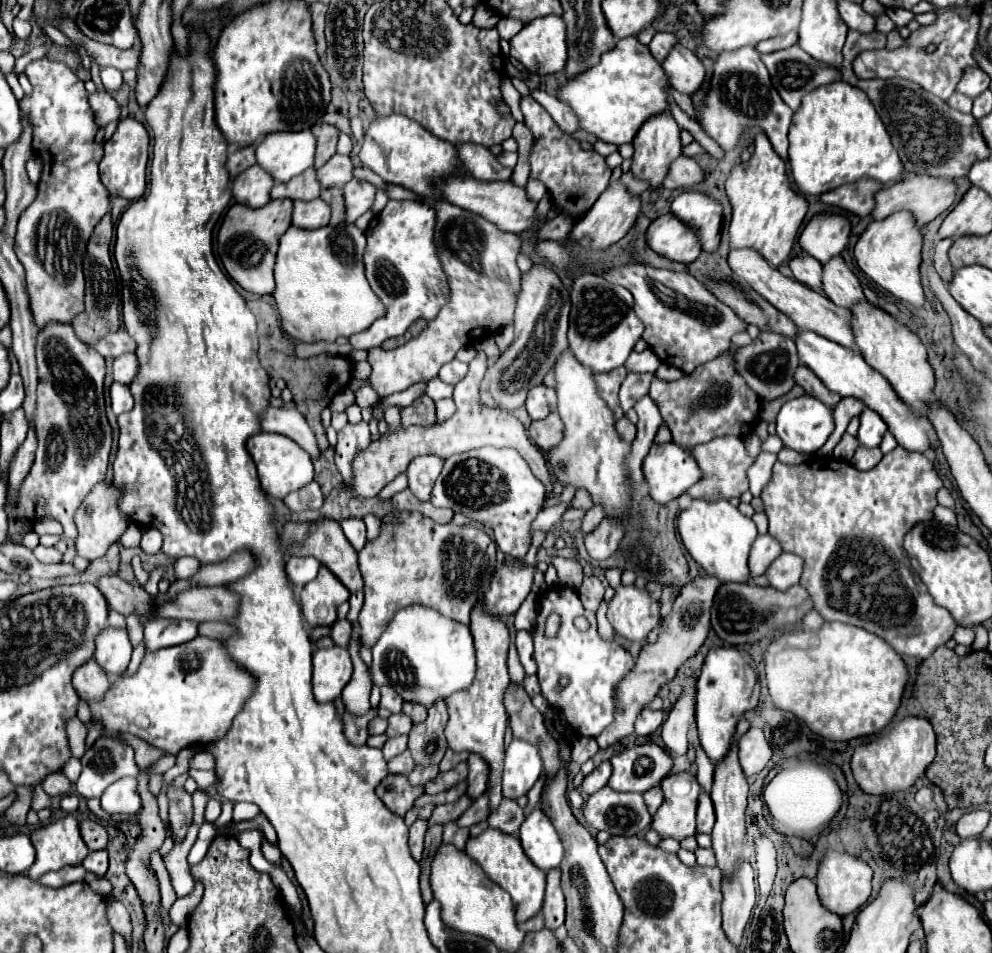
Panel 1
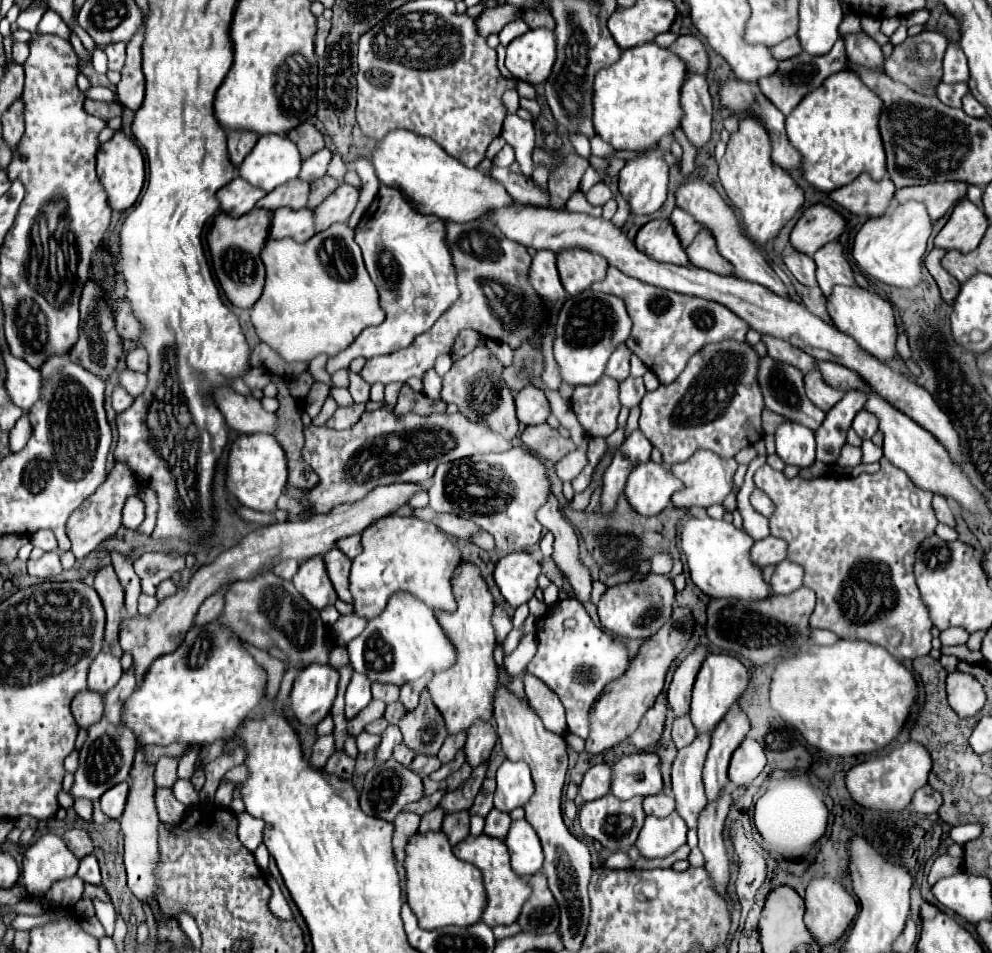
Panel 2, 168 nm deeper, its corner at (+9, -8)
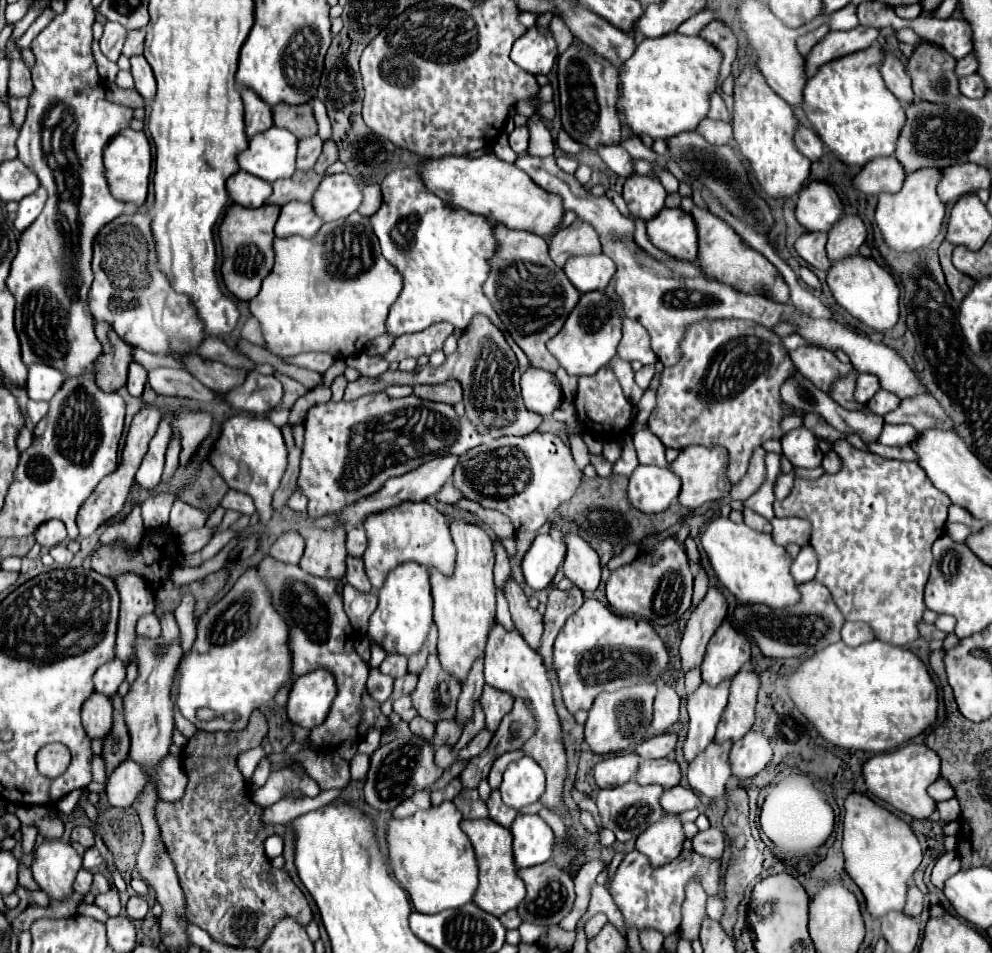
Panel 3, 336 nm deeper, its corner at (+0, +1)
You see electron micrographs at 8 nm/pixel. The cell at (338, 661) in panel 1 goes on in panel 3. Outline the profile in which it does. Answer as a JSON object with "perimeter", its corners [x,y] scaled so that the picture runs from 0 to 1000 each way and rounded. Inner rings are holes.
{"perimeter":[[[319,702],[296,715],[288,740],[290,754],[306,765],[321,763],[339,731],[339,717],[333,704]]]}

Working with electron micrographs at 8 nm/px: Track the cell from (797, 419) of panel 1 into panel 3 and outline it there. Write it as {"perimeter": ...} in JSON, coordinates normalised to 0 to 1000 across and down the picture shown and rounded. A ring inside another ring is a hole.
{"perimeter":[[[804,448],[790,456],[788,461],[788,475],[800,490],[821,492],[829,486],[829,473],[825,471],[823,459],[817,450]]]}

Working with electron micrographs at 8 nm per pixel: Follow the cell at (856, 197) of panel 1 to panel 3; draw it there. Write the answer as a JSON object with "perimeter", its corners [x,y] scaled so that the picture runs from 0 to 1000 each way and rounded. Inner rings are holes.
{"perimeter":[[[891,165],[891,167],[879,167],[879,171],[873,171],[869,179],[863,184],[863,198],[875,205],[887,205],[887,203],[903,203],[909,198],[913,179],[907,175],[907,169],[903,165]]]}

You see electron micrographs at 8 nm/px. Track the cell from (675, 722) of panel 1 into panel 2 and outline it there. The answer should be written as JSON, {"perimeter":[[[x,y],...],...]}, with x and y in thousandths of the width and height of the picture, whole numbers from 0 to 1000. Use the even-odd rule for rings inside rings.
{"perimeter":[[[701,680],[701,684],[695,686],[693,690],[689,690],[684,695],[682,703],[678,705],[678,714],[672,724],[672,739],[678,745],[680,756],[686,753],[689,749],[693,749],[697,743],[695,741],[697,739],[697,722],[699,722],[701,709],[703,709],[711,688],[713,688],[711,680]]]}

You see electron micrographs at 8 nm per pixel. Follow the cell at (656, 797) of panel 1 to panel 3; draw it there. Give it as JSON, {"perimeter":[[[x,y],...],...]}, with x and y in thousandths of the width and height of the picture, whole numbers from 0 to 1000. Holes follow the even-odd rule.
{"perimeter":[[[681,824],[681,826],[669,830],[665,845],[671,853],[688,853],[694,849],[702,849],[706,845],[706,836],[698,828]]]}

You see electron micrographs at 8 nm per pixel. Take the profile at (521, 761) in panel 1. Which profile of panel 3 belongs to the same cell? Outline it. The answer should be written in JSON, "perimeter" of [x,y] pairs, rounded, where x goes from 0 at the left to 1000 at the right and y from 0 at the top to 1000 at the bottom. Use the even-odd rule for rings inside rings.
{"perimeter":[[[526,794],[510,807],[502,830],[512,847],[526,849],[536,845],[548,832],[548,809],[536,794]]]}

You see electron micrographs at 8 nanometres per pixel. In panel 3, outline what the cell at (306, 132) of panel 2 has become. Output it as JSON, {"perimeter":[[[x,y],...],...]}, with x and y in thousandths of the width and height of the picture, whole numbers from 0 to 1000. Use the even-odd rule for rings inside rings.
{"perimeter":[[[280,108],[274,112],[276,131],[294,137],[300,146],[319,142],[319,125],[315,121],[315,114],[310,108],[304,108],[302,112],[290,112],[290,108]]]}

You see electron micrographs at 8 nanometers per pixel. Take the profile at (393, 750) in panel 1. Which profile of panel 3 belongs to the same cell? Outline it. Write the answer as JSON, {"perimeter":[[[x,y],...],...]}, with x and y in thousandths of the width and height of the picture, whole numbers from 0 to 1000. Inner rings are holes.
{"perimeter":[[[405,729],[403,733],[397,736],[397,746],[405,750],[407,757],[413,757],[415,752],[419,752],[419,744],[415,742],[415,731],[413,729]]]}

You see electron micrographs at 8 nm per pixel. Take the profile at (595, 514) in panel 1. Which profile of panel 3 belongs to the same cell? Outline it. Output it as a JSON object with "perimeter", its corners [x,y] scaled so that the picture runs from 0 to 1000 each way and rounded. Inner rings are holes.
{"perimeter":[[[653,407],[649,411],[645,422],[639,428],[639,442],[645,445],[651,445],[659,427],[661,427],[661,410]]]}

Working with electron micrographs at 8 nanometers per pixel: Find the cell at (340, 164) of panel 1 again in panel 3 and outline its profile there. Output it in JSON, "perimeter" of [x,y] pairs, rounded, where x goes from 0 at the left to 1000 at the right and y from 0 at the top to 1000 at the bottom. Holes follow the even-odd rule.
{"perimeter":[[[321,142],[302,146],[300,148],[300,165],[298,165],[298,177],[300,179],[310,179],[317,175],[323,158],[325,158],[325,146]]]}

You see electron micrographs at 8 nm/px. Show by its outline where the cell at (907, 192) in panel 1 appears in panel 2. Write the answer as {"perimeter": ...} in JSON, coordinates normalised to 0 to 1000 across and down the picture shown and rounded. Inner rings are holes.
{"perimeter":[[[936,191],[932,195],[918,195],[918,197],[908,197],[900,206],[900,214],[910,214],[914,210],[926,210],[934,216],[936,229],[947,231],[961,214],[971,208],[975,201],[973,191]]]}

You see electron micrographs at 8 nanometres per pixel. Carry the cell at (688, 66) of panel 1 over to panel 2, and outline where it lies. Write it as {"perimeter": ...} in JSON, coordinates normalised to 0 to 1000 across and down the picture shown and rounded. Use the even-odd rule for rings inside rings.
{"perimeter":[[[693,76],[693,82],[686,90],[686,134],[693,145],[707,155],[717,143],[717,101],[713,94],[711,80]]]}

